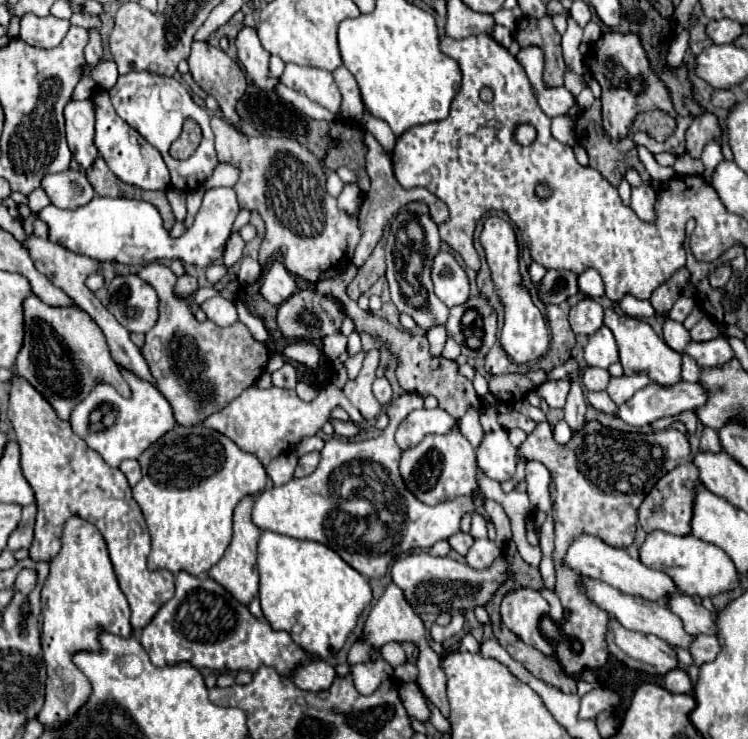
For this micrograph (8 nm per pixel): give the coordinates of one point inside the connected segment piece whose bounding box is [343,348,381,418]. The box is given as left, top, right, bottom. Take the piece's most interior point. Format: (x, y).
(359, 392)

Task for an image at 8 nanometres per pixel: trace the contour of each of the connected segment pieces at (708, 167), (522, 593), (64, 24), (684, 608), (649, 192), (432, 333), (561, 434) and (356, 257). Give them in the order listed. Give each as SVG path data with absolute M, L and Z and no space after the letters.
M709 142L703 150L701 162L705 164L705 172L701 174L705 178L705 182L711 182L711 174L715 172L715 168L723 162L723 154L721 154L721 146L717 142Z
M517 588L505 594L501 602L503 624L515 632L525 644L537 648L545 656L553 656L553 644L541 634L539 622L549 614L547 600L531 588Z
M25 14L21 18L19 38L35 48L55 48L69 30L69 20L59 20L55 16L39 18L35 14Z
M675 594L669 598L667 602L669 610L675 612L683 624L685 630L689 634L715 634L717 636L717 624L713 624L713 616L717 616L717 612L709 612L707 608L703 608L701 604L695 604L693 598L685 596L685 594Z
M643 184L641 188L633 188L631 192L631 208L639 216L639 220L653 224L655 216L655 202L657 202L657 192L649 186Z
M437 324L437 328L431 328L427 332L427 338L429 338L429 344L431 344L431 354L437 356L441 350L443 350L443 344L447 340L447 332L445 332L445 326L443 324Z
M559 420L557 426L553 428L553 434L555 434L555 440L559 444L567 444L569 438L571 438L571 432L569 432L569 424L565 424L565 420Z
M365 132L365 144L369 146L369 152L367 152L367 172L369 172L369 178L371 178L371 187L369 192L367 192L367 196L363 198L363 204L361 204L361 210L359 210L359 226L361 226L361 230L363 230L363 236L361 236L361 242L357 244L355 254L353 254L353 264L355 264L355 266L361 266L361 264L371 256L373 248L377 246L377 242L379 242L381 236L383 236L385 224L387 224L389 218L391 218L401 206L405 206L407 202L413 202L413 200L427 202L427 206L431 208L431 214L435 214L435 218L433 218L435 224L443 224L443 222L449 218L447 206L445 206L437 196L433 196L429 190L425 190L425 188L411 188L411 190L405 190L405 188L397 182L397 178L395 178L395 174L393 174L391 156L385 154L383 146L375 140L373 134Z

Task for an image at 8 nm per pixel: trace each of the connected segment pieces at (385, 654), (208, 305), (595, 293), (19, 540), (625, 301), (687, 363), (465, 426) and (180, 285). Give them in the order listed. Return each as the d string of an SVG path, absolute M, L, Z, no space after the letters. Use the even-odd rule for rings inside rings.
M397 642L383 644L383 646L379 648L379 654L381 654L381 658L383 658L385 662L389 662L393 668L395 668L395 666L401 666L401 664L407 660L401 644L397 644Z
M211 298L207 302L201 304L201 308L205 310L207 318L213 320L219 326L231 326L237 320L237 312L235 312L235 304L231 300L225 298Z
M589 268L583 274L579 274L579 290L589 298L603 296L603 280L597 270Z
M29 504L23 508L23 518L19 522L19 526L15 528L15 532L9 538L7 550L19 550L19 548L29 548L33 542L33 526L35 526L35 504Z
M625 294L625 296L621 298L619 306L621 306L621 310L623 310L625 314L629 314L629 316L649 318L649 316L655 314L655 310L653 310L653 306L651 306L649 300L637 300L635 296L629 296L629 294Z
M683 356L683 374L681 374L683 380L697 382L699 376L701 376L701 372L703 372L703 368L691 356Z
M469 408L469 412L459 420L459 430L471 442L471 446L477 450L477 444L481 444L481 436L485 436L485 432L481 428L479 414L475 408Z
M185 274L185 276L181 276L179 278L179 282L177 282L177 294L179 296L191 296L195 290L197 290L197 282L195 282L195 276L189 276L189 274Z

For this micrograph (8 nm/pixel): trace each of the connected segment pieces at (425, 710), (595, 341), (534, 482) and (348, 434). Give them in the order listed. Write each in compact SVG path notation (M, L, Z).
M415 682L409 684L401 684L399 686L399 694L403 700L403 706L407 710L407 714L419 722L429 722L431 718L431 710L427 704L427 698L423 696L423 692L419 690L419 686Z
M607 326L599 328L595 334L589 336L589 342L585 346L585 362L589 366L607 370L617 360L619 360L617 342L613 340L613 332L609 332Z
M527 462L527 492L533 492L533 510L551 512L551 496L549 496L549 484L551 476L545 464L539 462Z
M331 418L331 424L335 428L335 434L339 434L343 438L353 438L353 436L357 436L361 432L361 428L355 422L351 422L351 420L349 422L341 422L341 420L333 420Z

